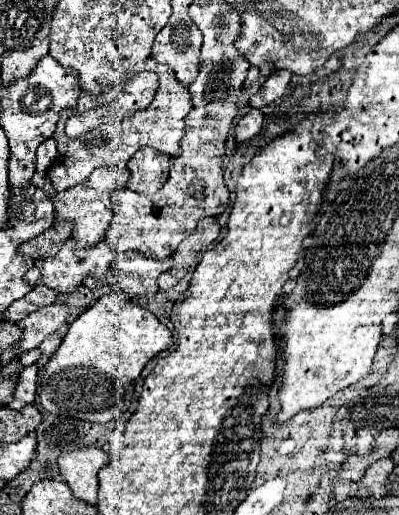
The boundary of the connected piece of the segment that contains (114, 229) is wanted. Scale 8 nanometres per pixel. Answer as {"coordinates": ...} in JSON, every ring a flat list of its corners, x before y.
{"coordinates":[[211,73,213,85,193,85,193,113,197,121,209,121,197,131,187,131,183,151,171,159,171,175,167,183,155,193,135,201,139,197,129,189,115,193,113,217,105,233,105,241,117,251,137,251,149,259,167,259,175,253,177,245,195,231,197,221,203,217,217,217,229,205,229,189,223,183,223,155,225,139,230,132,233,117,237,115,239,93,245,83,245,73]]}

